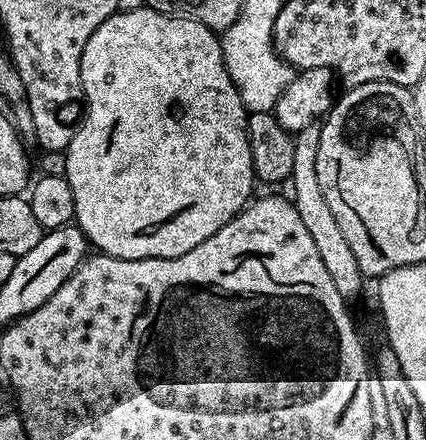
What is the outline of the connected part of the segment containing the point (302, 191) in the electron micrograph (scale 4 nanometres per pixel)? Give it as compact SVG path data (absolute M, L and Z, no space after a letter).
M312 123L300 129L294 136L294 156L292 157L292 173L288 180L289 186L294 186L292 202L296 213L300 213L300 221L308 228L312 241L316 241L316 250L320 252L320 261L324 261L328 273L332 273L332 285L336 285L336 293L347 301L353 301L362 291L364 276L360 265L356 265L356 257L348 246L347 239L336 221L336 216L324 198L324 189L320 189L320 177L316 177L316 149L320 145L321 126Z

